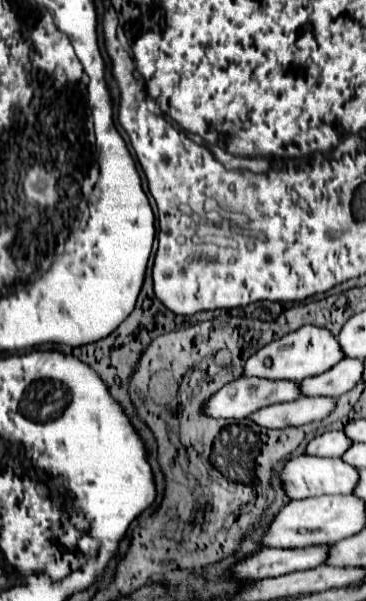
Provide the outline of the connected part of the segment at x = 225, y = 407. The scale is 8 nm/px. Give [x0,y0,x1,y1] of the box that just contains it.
[203,378,299,418]

